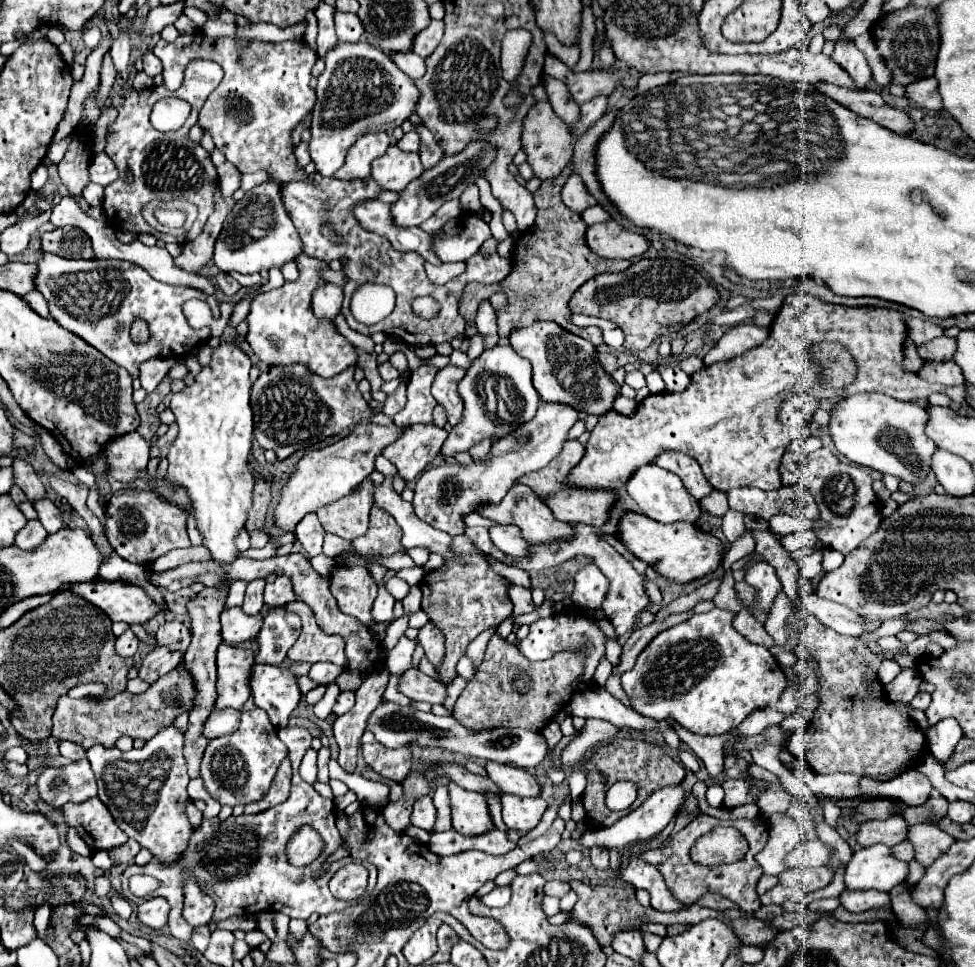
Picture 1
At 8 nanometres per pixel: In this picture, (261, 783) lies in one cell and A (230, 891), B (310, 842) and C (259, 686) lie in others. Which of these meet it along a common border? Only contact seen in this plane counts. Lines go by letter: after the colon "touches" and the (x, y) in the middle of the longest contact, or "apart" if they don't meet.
A: touches (282, 742)
B: apart
C: touches (267, 717)

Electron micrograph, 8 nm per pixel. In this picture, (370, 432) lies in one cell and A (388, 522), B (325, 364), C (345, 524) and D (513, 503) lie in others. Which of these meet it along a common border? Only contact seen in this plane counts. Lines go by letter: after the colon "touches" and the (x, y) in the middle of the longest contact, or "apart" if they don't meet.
A: apart
B: apart
C: touches (342, 497)
D: apart

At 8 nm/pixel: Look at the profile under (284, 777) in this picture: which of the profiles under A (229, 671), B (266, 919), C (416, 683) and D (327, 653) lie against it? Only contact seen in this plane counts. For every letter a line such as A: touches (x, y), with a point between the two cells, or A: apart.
A: apart
B: apart
C: apart
D: apart

